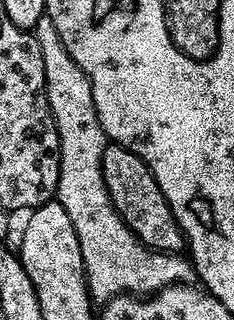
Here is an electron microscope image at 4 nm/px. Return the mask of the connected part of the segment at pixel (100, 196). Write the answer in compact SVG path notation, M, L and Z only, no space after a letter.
M49 16L39 18L35 29L39 51L43 53L43 74L47 102L55 118L61 143L59 162L59 186L56 200L67 210L71 226L75 226L75 238L79 238L79 250L83 253L83 270L87 278L89 295L94 301L114 300L126 294L152 294L172 284L191 284L197 280L192 260L176 252L156 252L147 247L125 225L107 194L107 182L103 182L103 150L107 137L95 110L95 98L91 94L91 82L87 74L67 54L59 30Z

